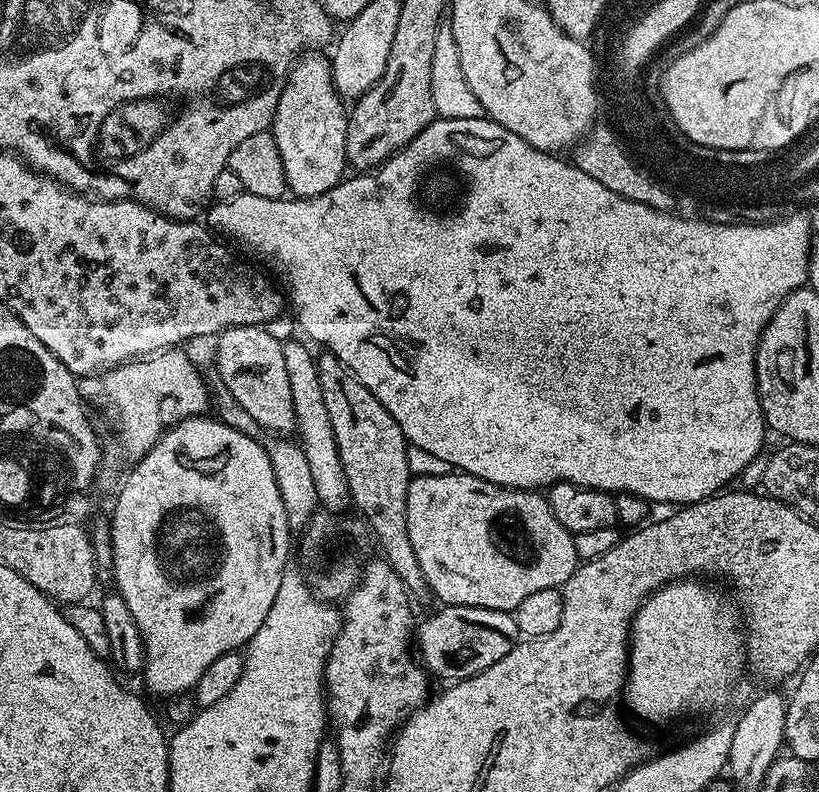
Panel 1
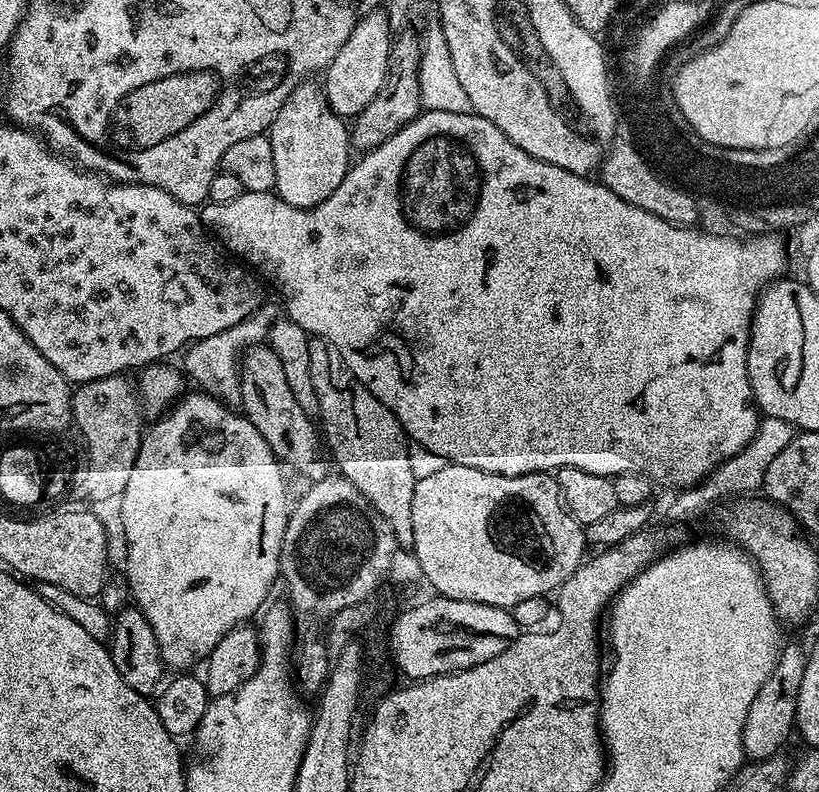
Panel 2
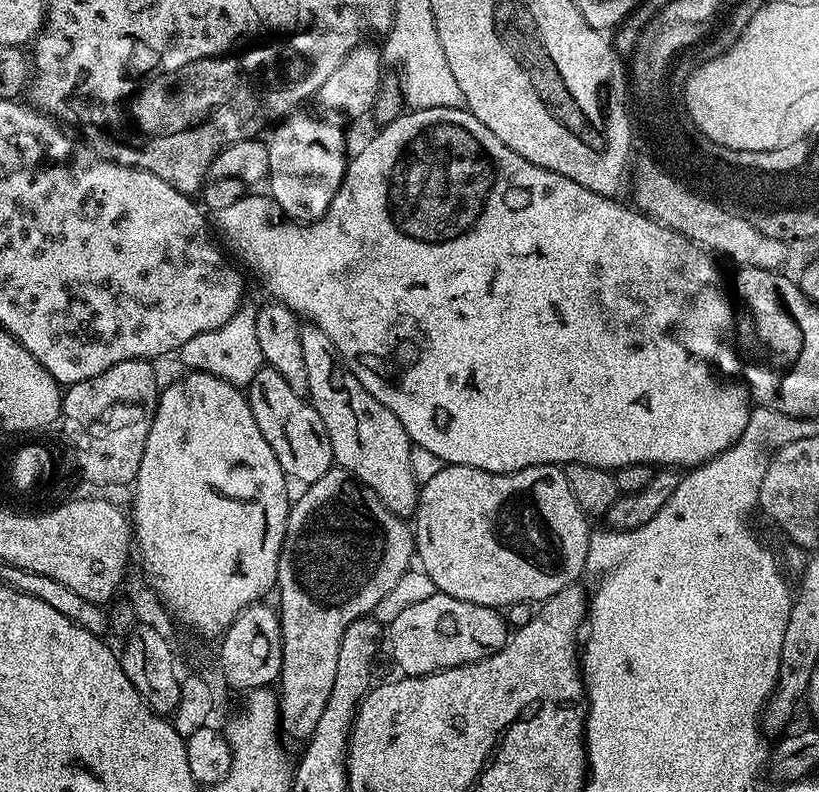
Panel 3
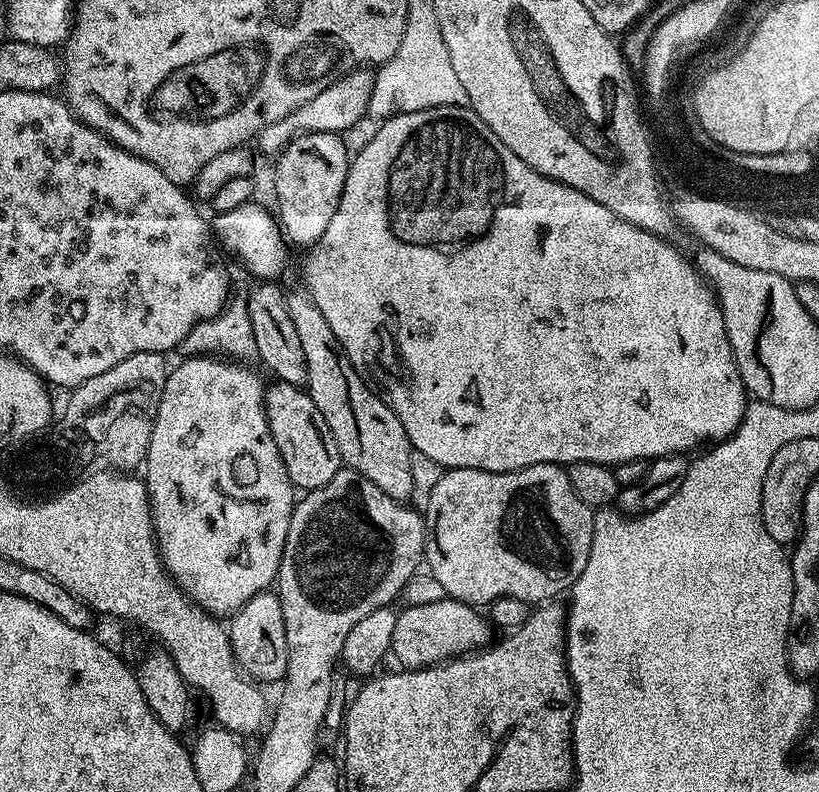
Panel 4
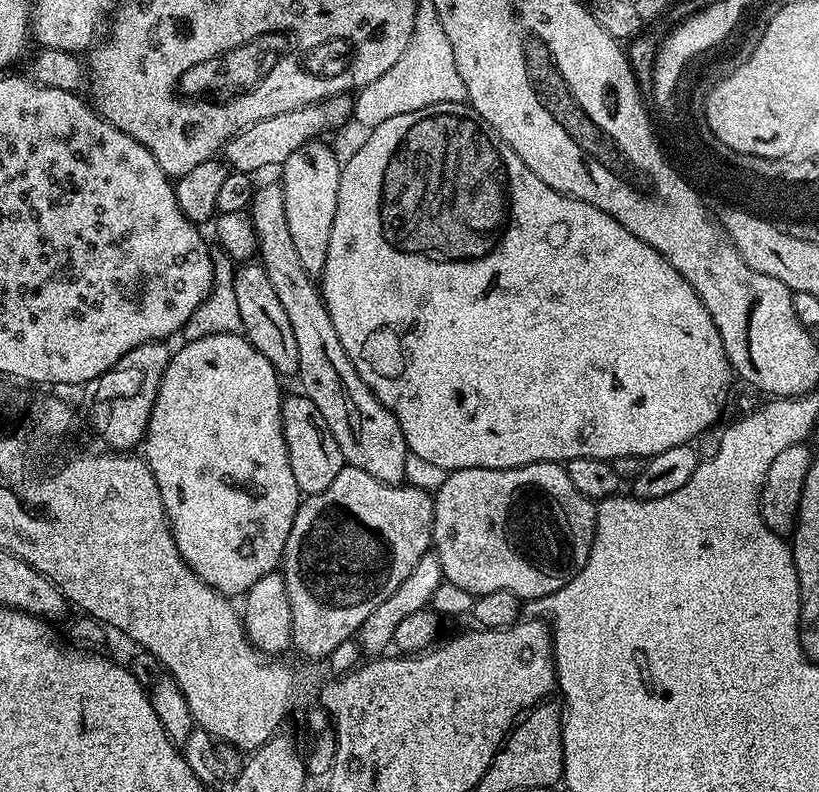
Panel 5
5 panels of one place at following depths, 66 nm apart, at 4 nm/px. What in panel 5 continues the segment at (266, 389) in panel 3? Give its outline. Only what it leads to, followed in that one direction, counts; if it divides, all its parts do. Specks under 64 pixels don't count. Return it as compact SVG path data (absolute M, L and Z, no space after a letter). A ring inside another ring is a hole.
M303 394L285 395L280 409L282 430L286 438L286 450L290 454L290 470L294 470L294 482L298 482L304 496L313 496L330 482L334 482L334 474L346 467L342 450L338 450L338 442L334 442L334 434L330 434L330 426L326 426L326 418L310 398Z

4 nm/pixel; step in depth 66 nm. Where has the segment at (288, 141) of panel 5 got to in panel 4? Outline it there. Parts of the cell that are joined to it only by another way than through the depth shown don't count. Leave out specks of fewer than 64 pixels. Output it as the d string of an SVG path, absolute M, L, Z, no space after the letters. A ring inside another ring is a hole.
M353 70L335 79L330 87L314 94L310 102L291 112L284 120L267 124L258 133L261 150L266 155L272 156L271 158L276 158L283 152L289 140L293 140L295 136L301 136L304 132L347 133L346 130L354 127L367 115L373 79L373 75L366 70Z

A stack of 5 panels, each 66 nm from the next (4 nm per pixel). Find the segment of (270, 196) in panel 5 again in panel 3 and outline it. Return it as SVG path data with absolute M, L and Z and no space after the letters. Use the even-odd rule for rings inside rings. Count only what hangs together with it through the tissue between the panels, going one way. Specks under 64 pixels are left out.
M301 323L300 337L302 358L306 361L307 399L318 410L318 418L322 418L322 426L330 434L333 461L365 484L395 516L411 517L416 510L418 480L416 484L412 473L414 445L402 422L358 382L341 361L334 342L316 324Z

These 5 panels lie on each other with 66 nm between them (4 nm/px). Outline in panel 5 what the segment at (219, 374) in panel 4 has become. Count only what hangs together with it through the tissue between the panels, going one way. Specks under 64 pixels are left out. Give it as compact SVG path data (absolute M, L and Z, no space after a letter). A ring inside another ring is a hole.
M235 332L210 334L206 338L189 340L181 345L180 349L172 352L172 361L162 374L158 398L150 414L148 432L144 436L142 455L154 474L154 482L158 482L164 513L168 515L168 525L172 527L172 537L178 546L181 558L187 562L190 570L194 570L194 574L198 574L198 578L202 578L202 582L206 582L211 588L217 588L229 598L236 598L247 592L250 586L254 586L258 578L277 571L278 565L284 558L288 528L294 526L294 514L300 508L302 499L298 482L294 482L294 470L290 470L290 454L286 450L286 438L282 430L280 417L282 380L274 370L270 358L266 358L266 354L258 354L256 347L243 334Z

